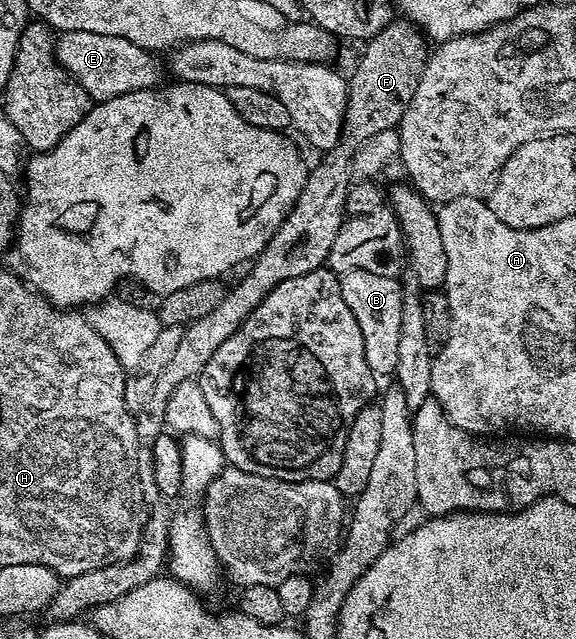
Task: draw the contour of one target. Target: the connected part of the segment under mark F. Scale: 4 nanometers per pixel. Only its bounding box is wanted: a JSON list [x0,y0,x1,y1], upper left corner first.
[47,18,427,622]

